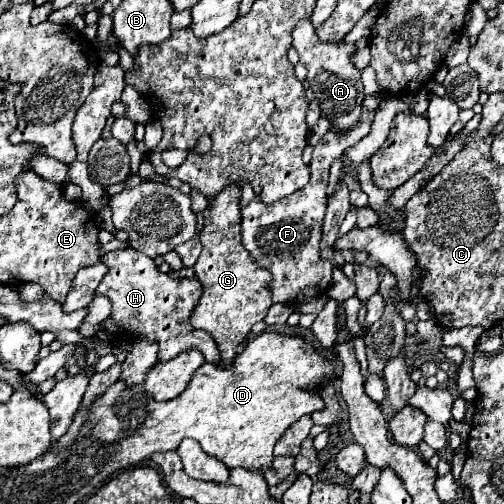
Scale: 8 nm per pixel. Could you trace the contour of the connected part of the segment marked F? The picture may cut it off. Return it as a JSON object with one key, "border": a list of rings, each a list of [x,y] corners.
{"border":[[[364,110],[362,120],[348,132],[326,132],[314,146],[310,162],[310,182],[306,188],[278,200],[276,204],[262,204],[254,198],[246,208],[242,208],[242,244],[252,254],[256,264],[272,272],[272,302],[274,304],[298,304],[308,296],[318,296],[326,292],[332,282],[332,264],[320,258],[320,238],[322,220],[326,212],[326,186],[330,164],[336,158],[334,150],[346,150],[370,134],[376,110]]]}

